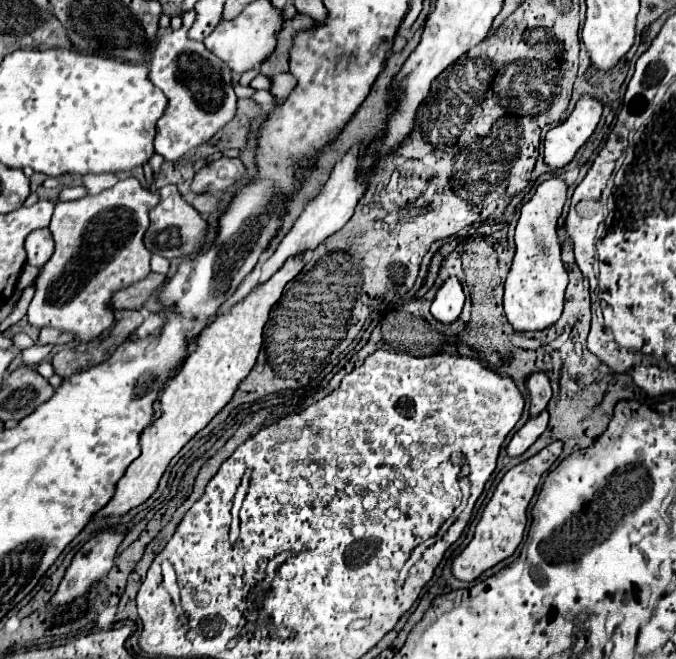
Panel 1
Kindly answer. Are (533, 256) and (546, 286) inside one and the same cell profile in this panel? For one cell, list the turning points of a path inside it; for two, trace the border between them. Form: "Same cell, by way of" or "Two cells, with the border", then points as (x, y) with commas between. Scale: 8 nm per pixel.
Same cell, by way of (542, 269)

